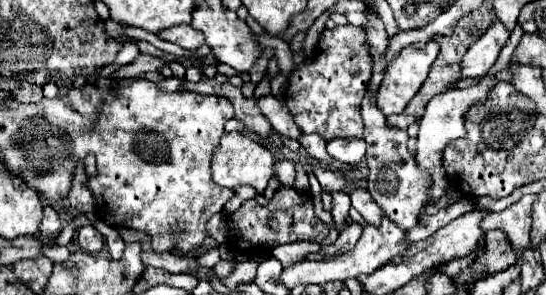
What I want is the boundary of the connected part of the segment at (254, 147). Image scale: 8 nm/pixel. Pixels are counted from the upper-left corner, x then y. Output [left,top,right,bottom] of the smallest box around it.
[211,133,273,193]

